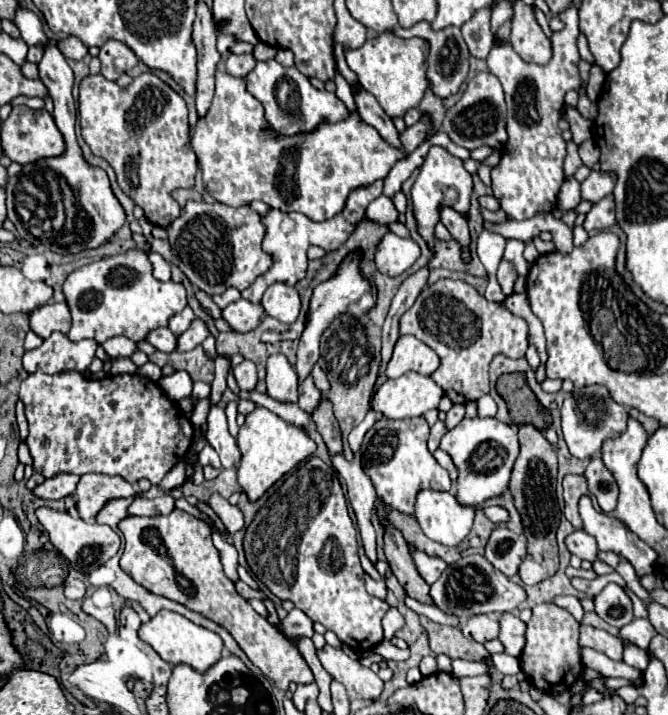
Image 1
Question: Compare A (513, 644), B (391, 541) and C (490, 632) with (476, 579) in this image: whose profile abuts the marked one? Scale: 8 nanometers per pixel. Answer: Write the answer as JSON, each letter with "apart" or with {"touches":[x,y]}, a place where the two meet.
{"A":{"touches":[506,612]},"B":{"touches":[429,594]},"C":{"touches":[478,614]}}

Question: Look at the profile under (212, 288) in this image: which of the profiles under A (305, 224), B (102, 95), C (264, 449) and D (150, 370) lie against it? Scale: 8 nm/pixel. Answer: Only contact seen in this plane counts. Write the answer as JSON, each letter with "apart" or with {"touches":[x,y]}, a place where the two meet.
{"A":{"touches":[264,251]},"B":{"touches":[175,219]},"C":"apart","D":"apart"}

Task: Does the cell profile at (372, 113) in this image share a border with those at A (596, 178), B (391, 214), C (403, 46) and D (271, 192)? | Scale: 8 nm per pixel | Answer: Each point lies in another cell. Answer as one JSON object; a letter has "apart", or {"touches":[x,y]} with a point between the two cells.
{"A":"apart","B":"apart","C":{"touches":[377,101]},"D":{"touches":[380,134]}}

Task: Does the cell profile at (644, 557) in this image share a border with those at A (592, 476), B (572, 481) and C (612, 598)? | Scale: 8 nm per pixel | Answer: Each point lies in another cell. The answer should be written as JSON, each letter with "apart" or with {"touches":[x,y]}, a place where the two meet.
{"A":{"touches":[603,511]},"B":{"touches":[578,510]},"C":"apart"}

